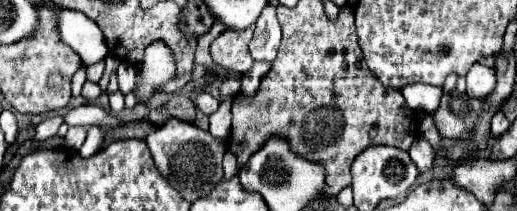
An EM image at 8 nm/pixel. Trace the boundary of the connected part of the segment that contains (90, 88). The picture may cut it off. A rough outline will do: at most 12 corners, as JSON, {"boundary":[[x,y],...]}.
{"boundary":[[87,80],[83,98],[95,102],[101,96],[99,84]]}

